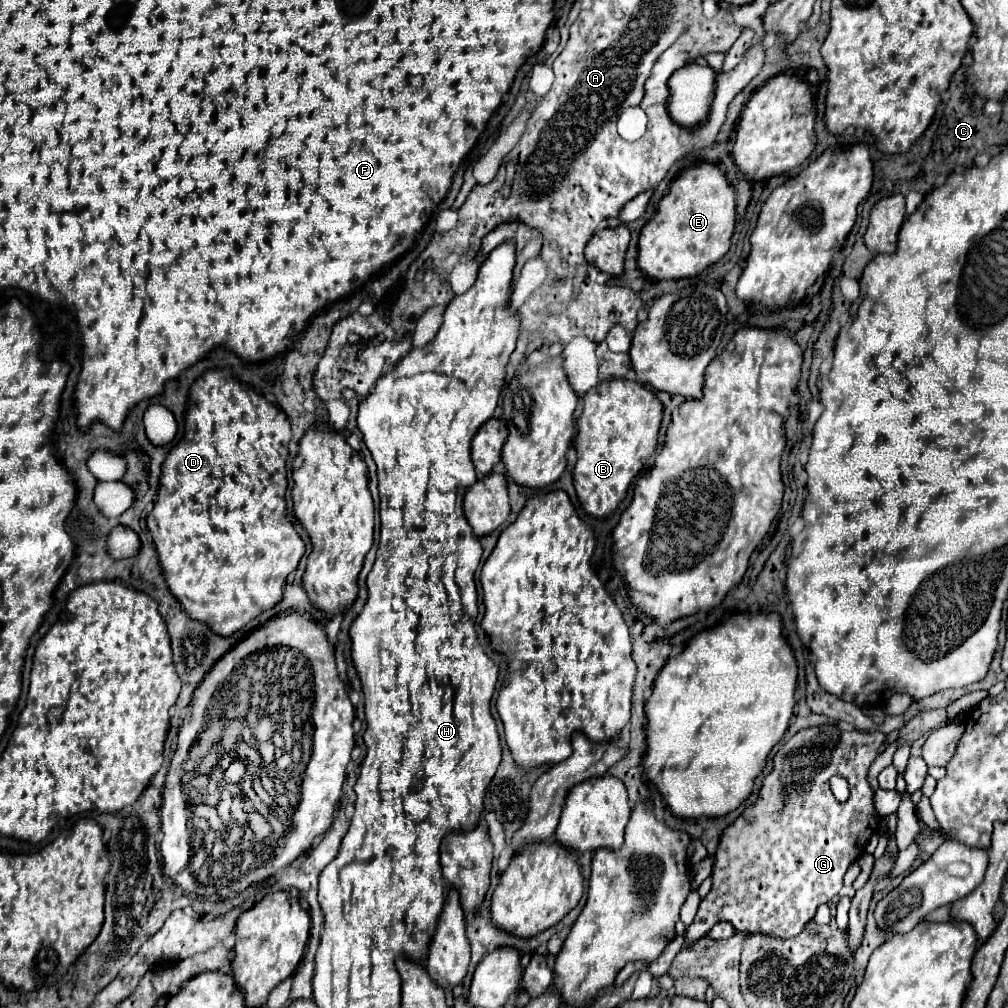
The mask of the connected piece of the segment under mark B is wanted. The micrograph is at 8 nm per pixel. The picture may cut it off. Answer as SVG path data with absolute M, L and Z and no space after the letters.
M622 378L604 380L584 394L582 414L576 420L578 432L574 438L574 448L578 452L574 488L588 516L606 518L618 508L628 492L628 486L658 444L660 422L662 404L640 382Z

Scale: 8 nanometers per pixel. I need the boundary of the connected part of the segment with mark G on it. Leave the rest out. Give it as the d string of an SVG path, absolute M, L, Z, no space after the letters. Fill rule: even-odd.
M824 724L818 728L806 728L800 730L798 734L794 734L774 756L774 768L772 772L764 778L760 794L756 798L756 802L750 806L750 810L744 810L734 824L730 824L728 828L724 828L722 836L720 836L720 844L718 844L718 858L714 854L714 868L712 868L712 888L708 892L708 896L700 902L698 914L694 918L694 922L688 926L686 934L684 934L684 948L688 948L690 944L694 944L696 940L704 938L708 934L708 930L718 924L718 922L730 922L738 932L746 932L746 934L766 934L766 936L774 936L774 938L794 938L796 934L800 934L804 930L804 926L812 920L816 908L820 904L830 902L834 896L838 896L838 892L842 890L842 876L848 870L848 866L852 862L856 862L864 852L866 852L866 844L868 840L876 834L876 830L880 828L880 818L874 810L874 792L866 780L868 768L874 762L874 758L878 756L878 748L884 742L884 734L882 732L840 732L840 728L836 724ZM830 776L844 776L850 784L850 798L846 802L838 802L830 790Z

